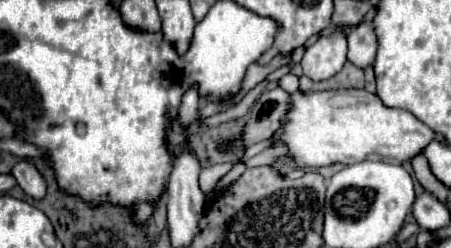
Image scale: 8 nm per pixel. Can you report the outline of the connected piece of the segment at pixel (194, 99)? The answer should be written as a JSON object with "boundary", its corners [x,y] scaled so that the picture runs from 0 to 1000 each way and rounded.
{"boundary":[[[426,343],[399,399],[395,423],[395,496],[408,512],[421,512],[435,488],[439,464],[439,343]]]}

